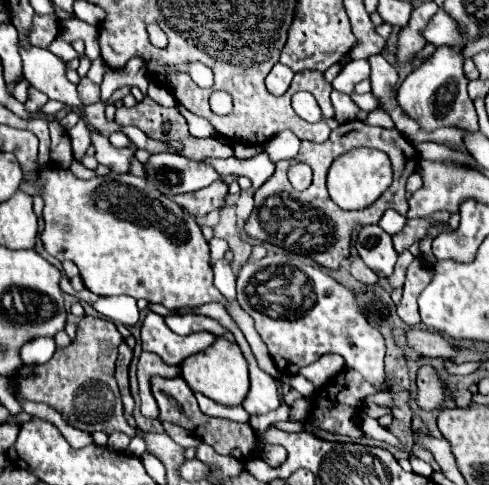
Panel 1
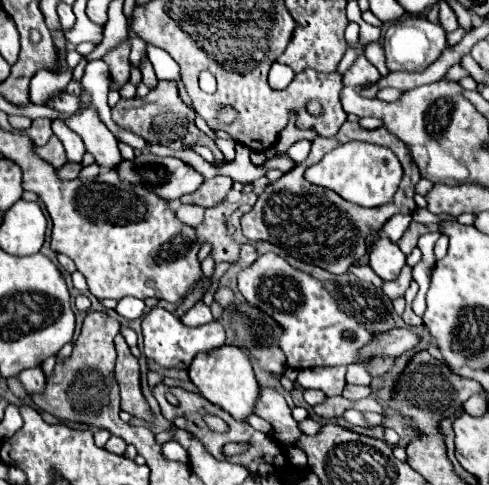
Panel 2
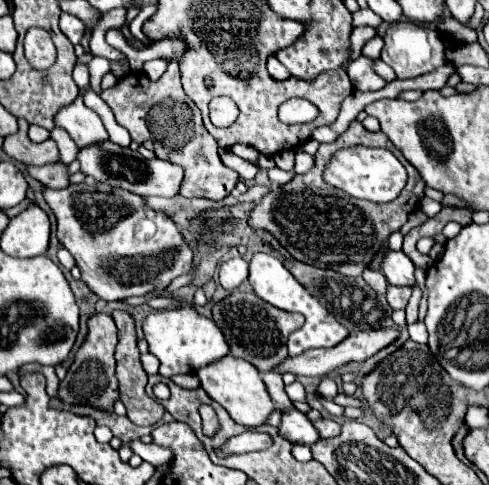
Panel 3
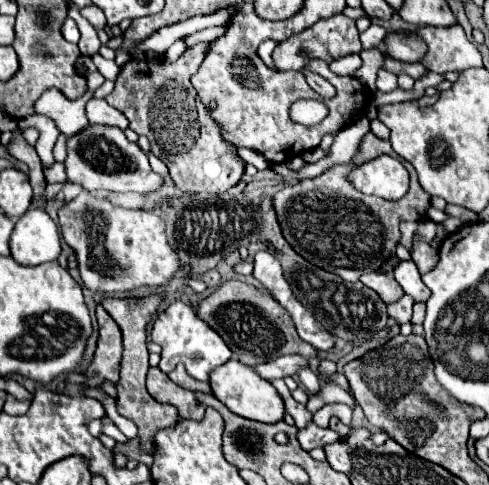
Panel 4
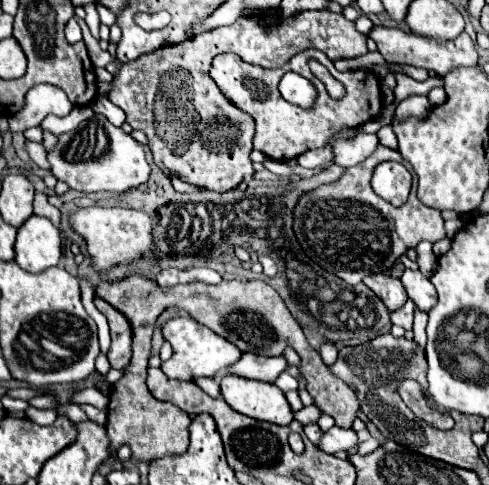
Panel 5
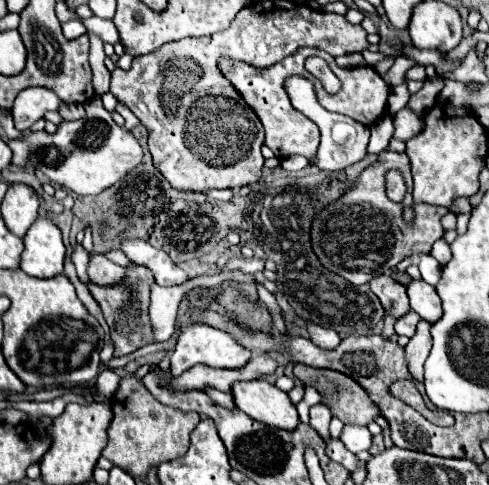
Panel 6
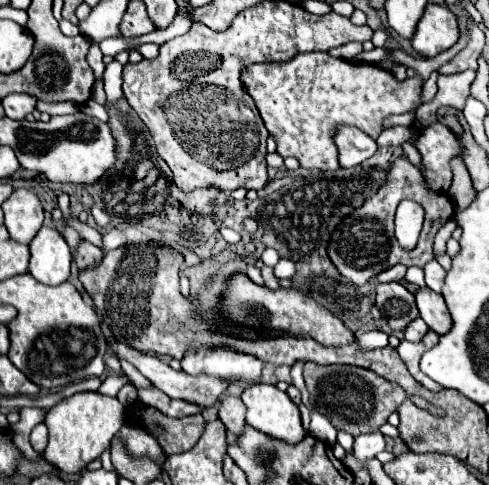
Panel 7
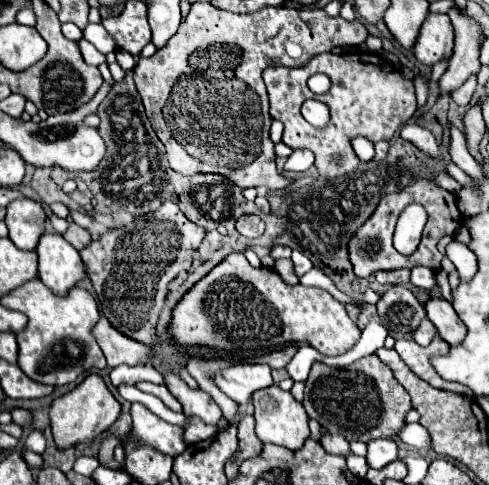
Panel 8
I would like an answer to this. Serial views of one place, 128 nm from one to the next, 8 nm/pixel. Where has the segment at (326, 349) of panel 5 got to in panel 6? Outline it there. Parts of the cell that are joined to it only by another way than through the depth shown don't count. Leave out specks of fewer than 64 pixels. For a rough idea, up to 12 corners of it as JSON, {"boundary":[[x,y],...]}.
{"boundary":[[308,322],[312,342],[322,350],[334,350],[340,336]]}

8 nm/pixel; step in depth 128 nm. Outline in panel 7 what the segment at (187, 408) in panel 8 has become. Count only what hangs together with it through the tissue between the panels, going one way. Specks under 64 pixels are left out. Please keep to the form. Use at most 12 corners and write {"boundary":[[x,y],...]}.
{"boundary":[[112,342],[108,354],[132,362],[170,398],[210,408],[230,382],[172,370],[158,356]]}

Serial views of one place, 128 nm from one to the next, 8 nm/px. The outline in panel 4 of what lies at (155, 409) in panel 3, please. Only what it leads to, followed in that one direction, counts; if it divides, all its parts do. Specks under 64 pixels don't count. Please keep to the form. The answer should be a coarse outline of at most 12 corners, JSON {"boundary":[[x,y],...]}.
{"boundary":[[158,296],[104,298],[122,330],[118,412],[138,426],[142,448],[154,452],[156,430],[178,412],[146,392],[146,322]]}

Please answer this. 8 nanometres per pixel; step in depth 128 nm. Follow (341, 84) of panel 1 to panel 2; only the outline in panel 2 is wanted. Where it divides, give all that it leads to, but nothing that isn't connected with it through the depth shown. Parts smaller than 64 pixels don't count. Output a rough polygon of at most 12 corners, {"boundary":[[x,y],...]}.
{"boundary":[[358,56],[342,74],[344,86],[376,84],[376,68]]}

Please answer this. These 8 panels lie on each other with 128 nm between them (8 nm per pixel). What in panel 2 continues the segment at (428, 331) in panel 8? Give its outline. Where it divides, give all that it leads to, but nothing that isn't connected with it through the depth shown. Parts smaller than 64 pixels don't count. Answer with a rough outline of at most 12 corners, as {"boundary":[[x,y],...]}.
{"boundary":[[406,264],[396,280],[384,282],[388,298],[398,298],[412,282],[412,268]]}

